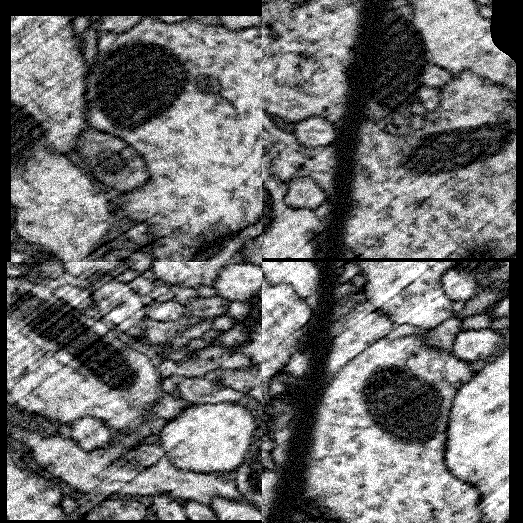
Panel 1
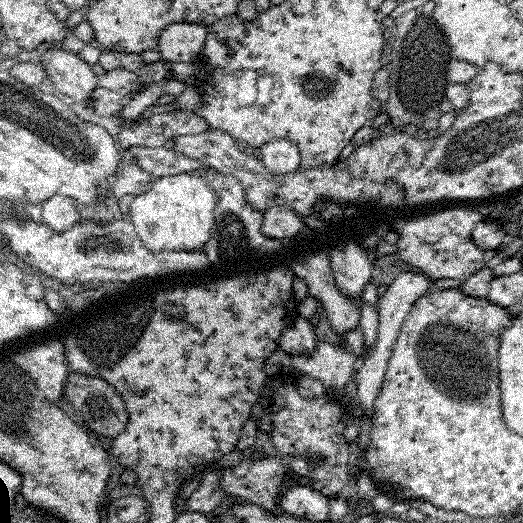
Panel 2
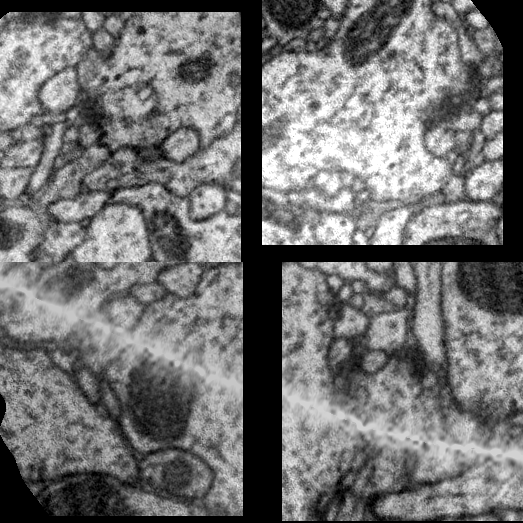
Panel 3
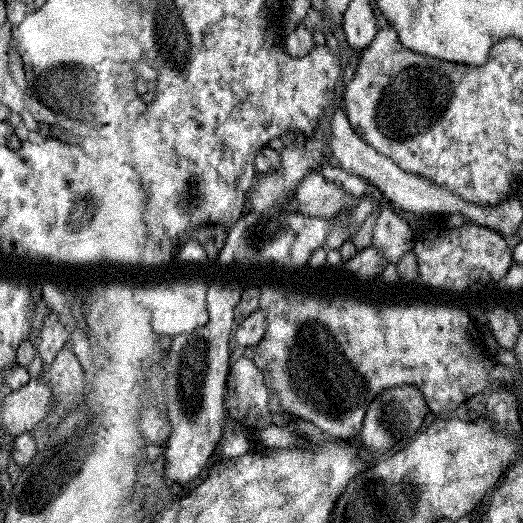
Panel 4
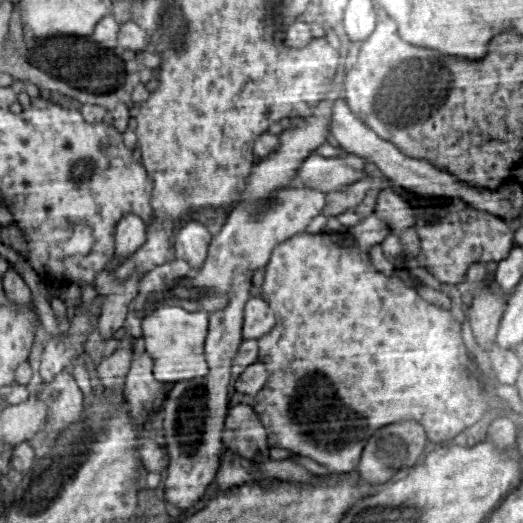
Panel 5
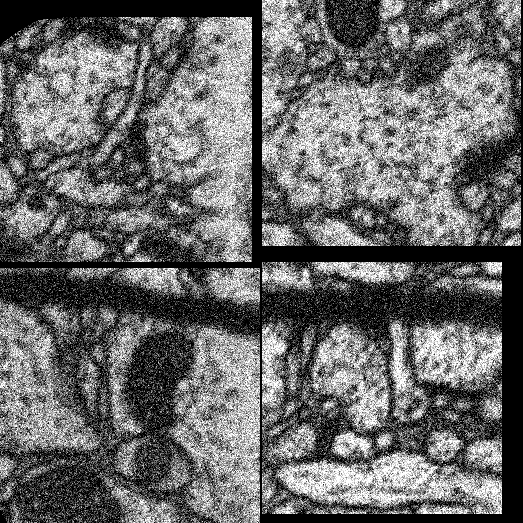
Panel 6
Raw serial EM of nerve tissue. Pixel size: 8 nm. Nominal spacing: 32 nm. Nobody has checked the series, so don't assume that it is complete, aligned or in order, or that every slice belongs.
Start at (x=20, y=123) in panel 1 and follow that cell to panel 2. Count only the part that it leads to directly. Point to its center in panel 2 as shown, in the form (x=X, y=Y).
(x=62, y=472)

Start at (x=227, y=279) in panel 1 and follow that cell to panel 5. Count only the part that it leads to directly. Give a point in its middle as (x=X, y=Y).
(x=15, y=288)

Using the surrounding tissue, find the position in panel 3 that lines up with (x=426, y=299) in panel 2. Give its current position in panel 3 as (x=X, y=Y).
(x=413, y=225)

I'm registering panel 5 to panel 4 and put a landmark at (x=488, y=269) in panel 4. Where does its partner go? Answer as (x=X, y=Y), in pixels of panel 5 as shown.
(x=489, y=249)

